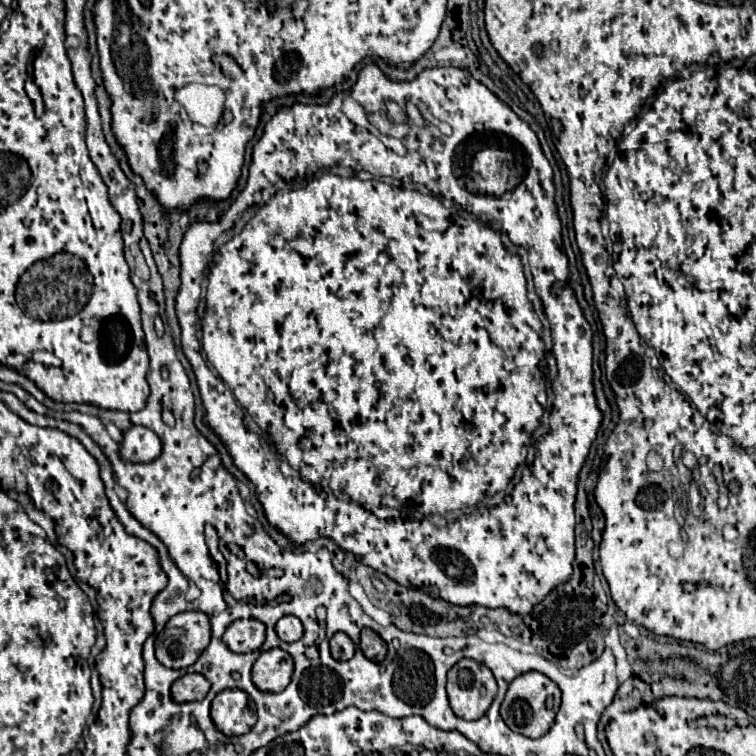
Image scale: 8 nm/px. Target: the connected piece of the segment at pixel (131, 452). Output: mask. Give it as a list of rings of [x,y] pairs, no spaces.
[[[132,426],[124,432],[120,454],[128,462],[152,462],[162,452],[162,442],[156,432],[146,426]]]

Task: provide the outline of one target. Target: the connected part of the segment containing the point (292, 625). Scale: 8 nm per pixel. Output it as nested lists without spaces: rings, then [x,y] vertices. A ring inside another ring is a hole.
[[[282,616],[276,624],[276,634],[284,642],[296,642],[304,634],[304,626],[296,616]]]

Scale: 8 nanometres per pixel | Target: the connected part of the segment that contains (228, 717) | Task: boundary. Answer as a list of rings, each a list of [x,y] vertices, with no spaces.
[[[222,690],[212,700],[212,720],[226,736],[240,736],[256,724],[256,710],[244,690]]]

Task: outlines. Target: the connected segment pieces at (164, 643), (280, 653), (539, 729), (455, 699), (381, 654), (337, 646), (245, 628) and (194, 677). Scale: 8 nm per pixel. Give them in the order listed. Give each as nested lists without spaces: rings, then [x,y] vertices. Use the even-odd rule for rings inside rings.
[[[180,612],[156,638],[156,658],[166,668],[188,668],[210,642],[210,620],[204,612]]]
[[[272,648],[260,654],[252,666],[252,682],[264,692],[282,692],[292,678],[292,656],[280,648]]]
[[[526,672],[510,682],[506,698],[500,706],[500,716],[512,732],[524,734],[528,738],[540,738],[554,724],[558,708],[560,708],[560,688],[542,672]]]
[[[462,658],[448,672],[450,708],[464,720],[478,720],[492,704],[496,694],[496,680],[488,666]]]
[[[370,628],[362,630],[362,642],[360,642],[360,650],[364,652],[364,656],[372,662],[382,662],[386,658],[386,642]]]
[[[336,632],[330,638],[330,650],[332,650],[332,658],[336,660],[350,660],[354,656],[354,644],[344,632]]]
[[[236,620],[224,632],[224,642],[232,652],[254,652],[264,644],[266,626],[260,620]]]
[[[186,674],[172,684],[172,698],[176,702],[202,700],[210,690],[210,682],[202,674]]]

